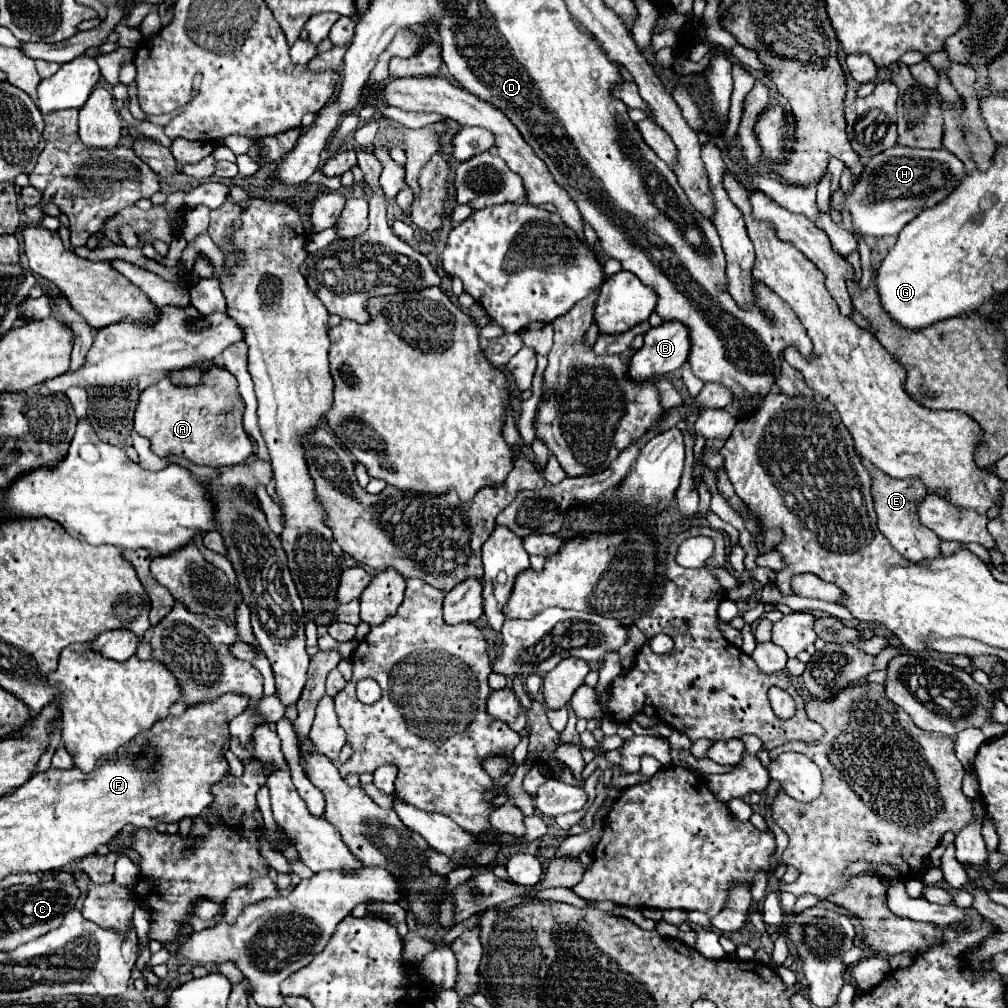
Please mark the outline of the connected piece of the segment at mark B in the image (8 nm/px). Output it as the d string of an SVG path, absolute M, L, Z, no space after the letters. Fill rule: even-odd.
M665 321L659 327L653 327L645 333L645 345L631 357L629 363L629 375L635 381L647 381L649 377L659 377L665 373L671 373L679 369L691 351L691 339L689 339L689 329L681 321Z

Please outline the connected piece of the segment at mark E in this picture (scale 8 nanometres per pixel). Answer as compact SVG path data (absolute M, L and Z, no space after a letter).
M873 469L871 493L873 493L875 513L877 513L877 527L879 531L889 539L889 543L911 563L921 563L925 559L937 557L939 551L939 539L931 529L921 525L917 517L919 503L927 497L927 489L917 479L893 479L879 469Z

